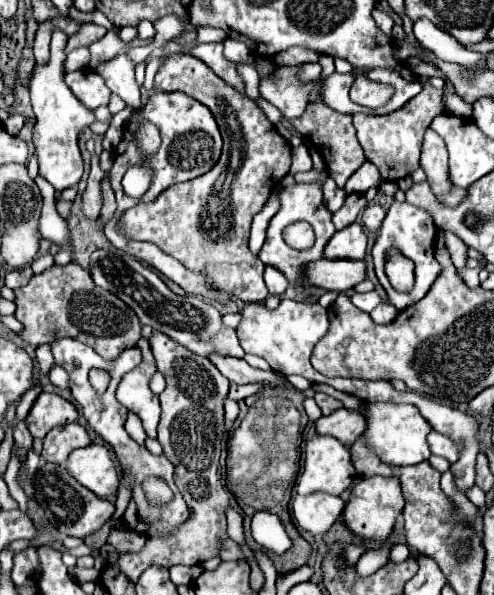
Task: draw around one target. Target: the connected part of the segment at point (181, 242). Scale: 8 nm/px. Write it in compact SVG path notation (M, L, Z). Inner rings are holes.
M191 55L167 57L155 75L155 87L167 93L181 91L209 107L221 129L223 153L209 173L169 187L153 203L129 209L119 225L127 237L149 241L181 261L189 271L205 273L213 289L225 291L243 303L263 303L269 295L263 281L265 265L249 251L249 229L271 189L289 173L291 147L253 99L231 89L203 61Z

